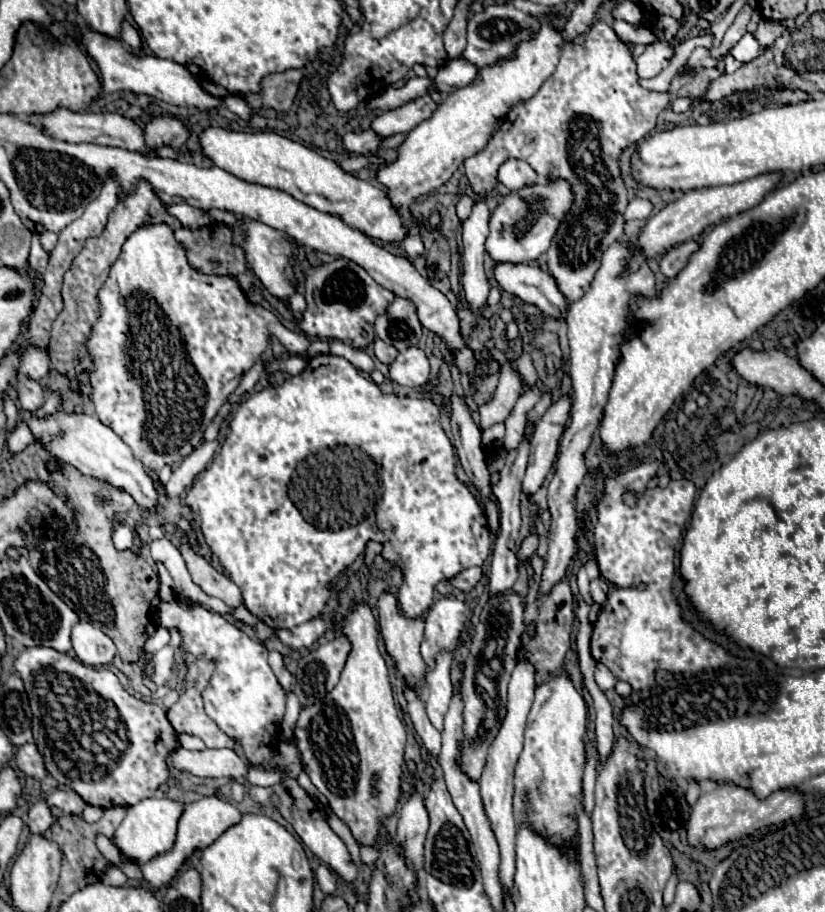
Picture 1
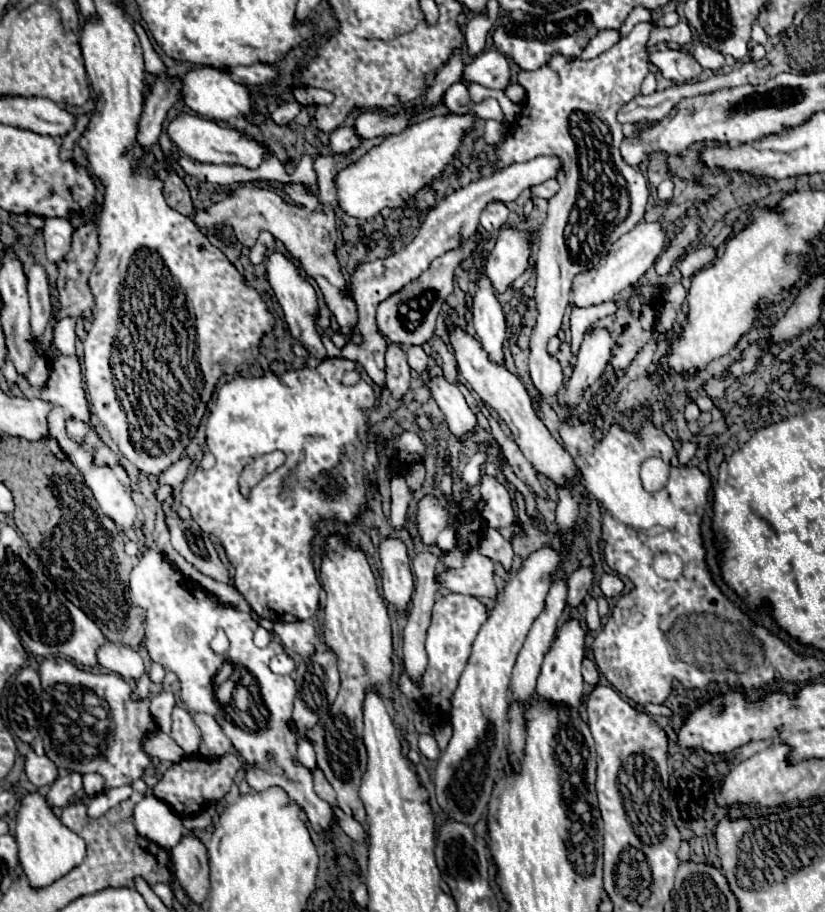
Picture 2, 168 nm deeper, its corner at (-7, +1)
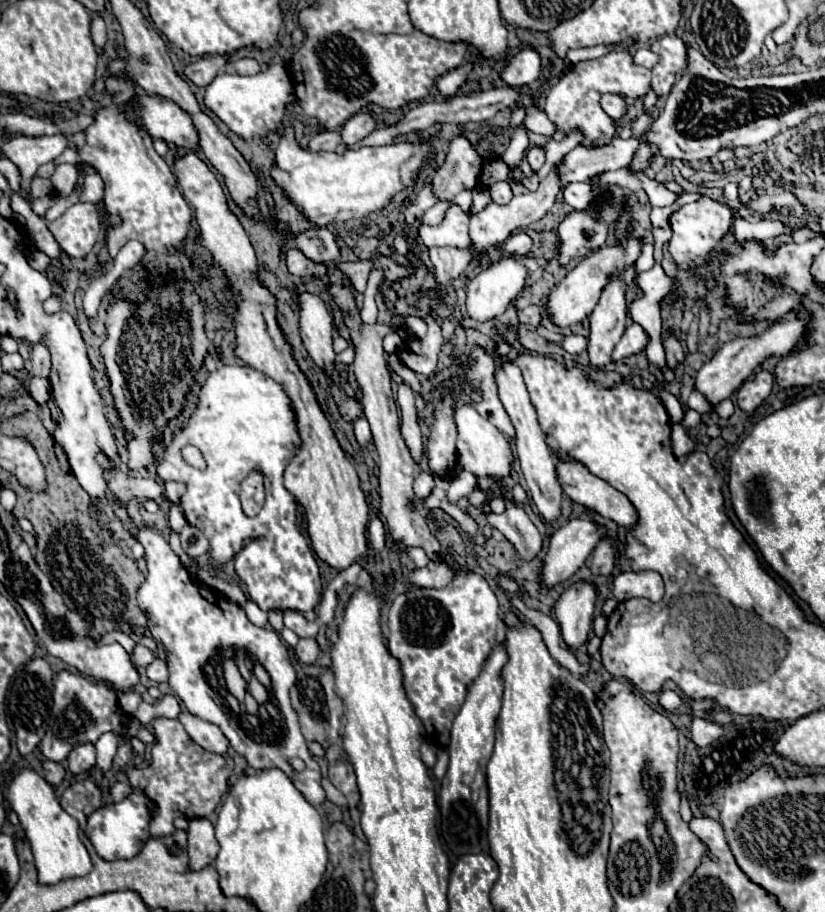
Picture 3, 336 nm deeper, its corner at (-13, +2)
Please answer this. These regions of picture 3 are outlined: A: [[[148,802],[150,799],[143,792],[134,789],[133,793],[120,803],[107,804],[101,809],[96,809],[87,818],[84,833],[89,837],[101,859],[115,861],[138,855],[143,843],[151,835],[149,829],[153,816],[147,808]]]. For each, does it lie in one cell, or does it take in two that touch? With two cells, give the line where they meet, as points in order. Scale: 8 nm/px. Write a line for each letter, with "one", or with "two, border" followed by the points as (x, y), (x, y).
A: one

